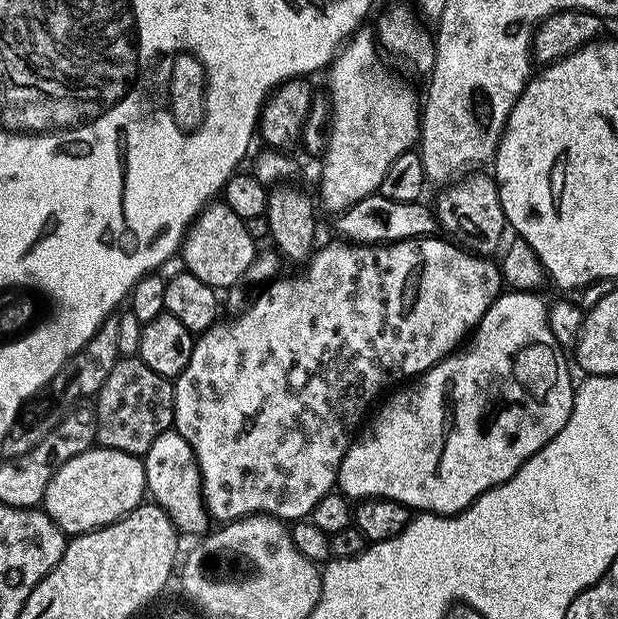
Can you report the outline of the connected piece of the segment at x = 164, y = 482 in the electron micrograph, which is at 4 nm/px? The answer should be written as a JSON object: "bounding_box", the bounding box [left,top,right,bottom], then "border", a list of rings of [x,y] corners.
{"bounding_box":[143,433,211,535],"border":[[[179,433],[164,434],[159,436],[159,440],[155,440],[155,444],[151,444],[151,452],[144,455],[143,461],[145,485],[152,501],[169,513],[178,531],[182,535],[208,535],[211,530],[211,519],[208,510],[205,509],[205,489],[201,487],[201,469],[191,444],[187,444],[187,440],[183,440],[183,436]]]}

